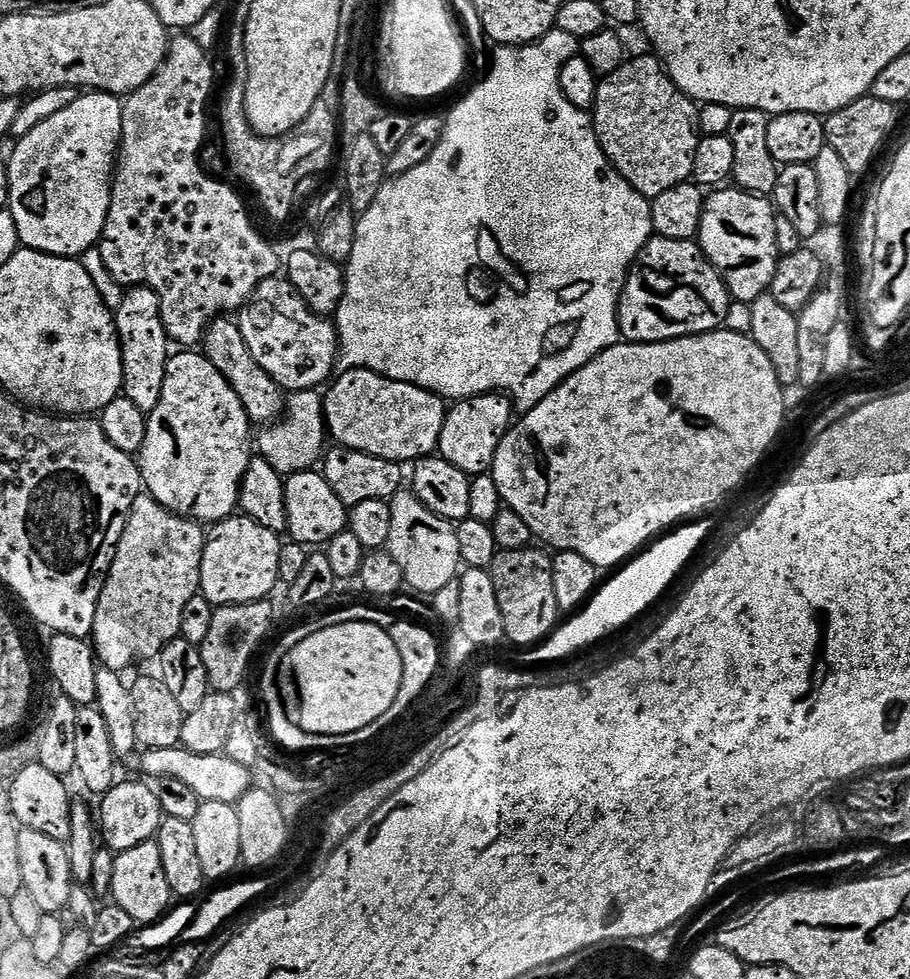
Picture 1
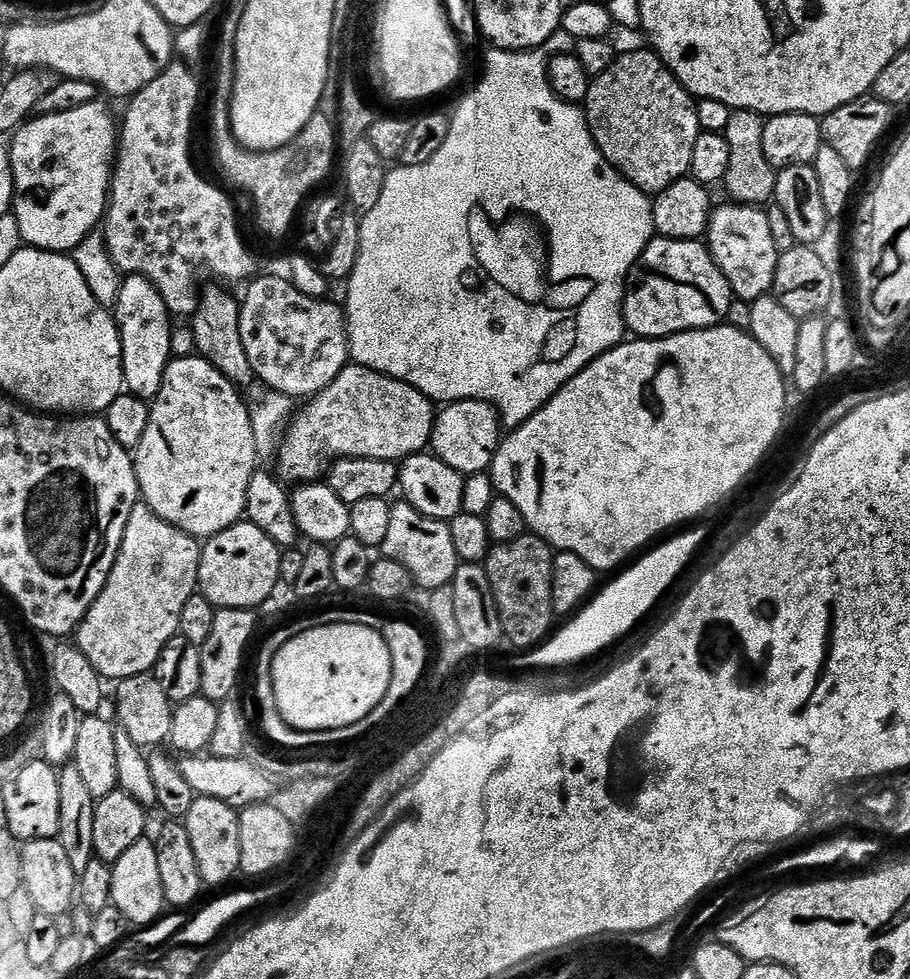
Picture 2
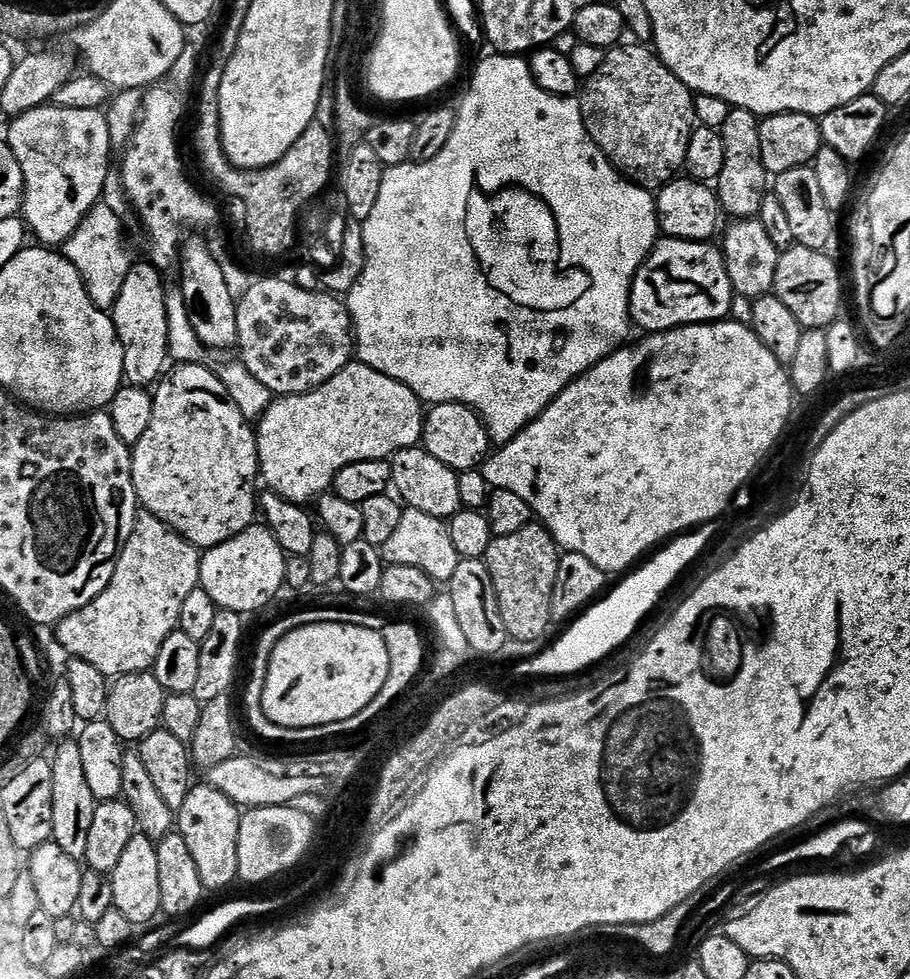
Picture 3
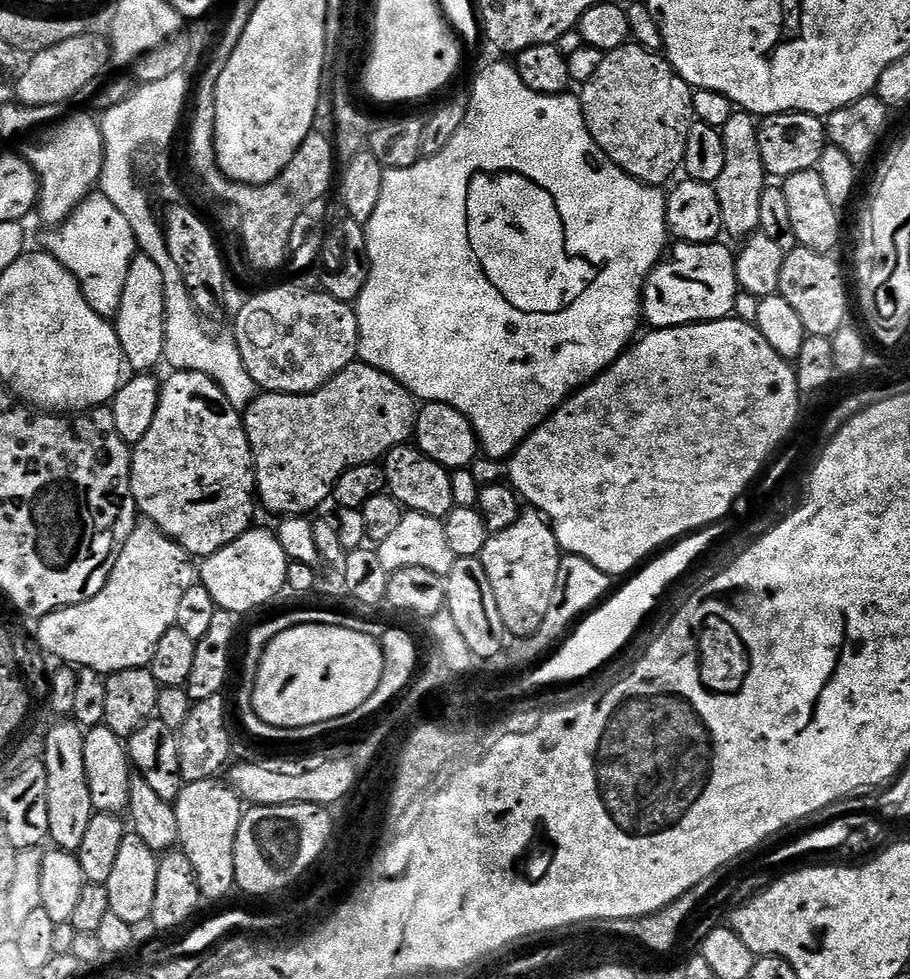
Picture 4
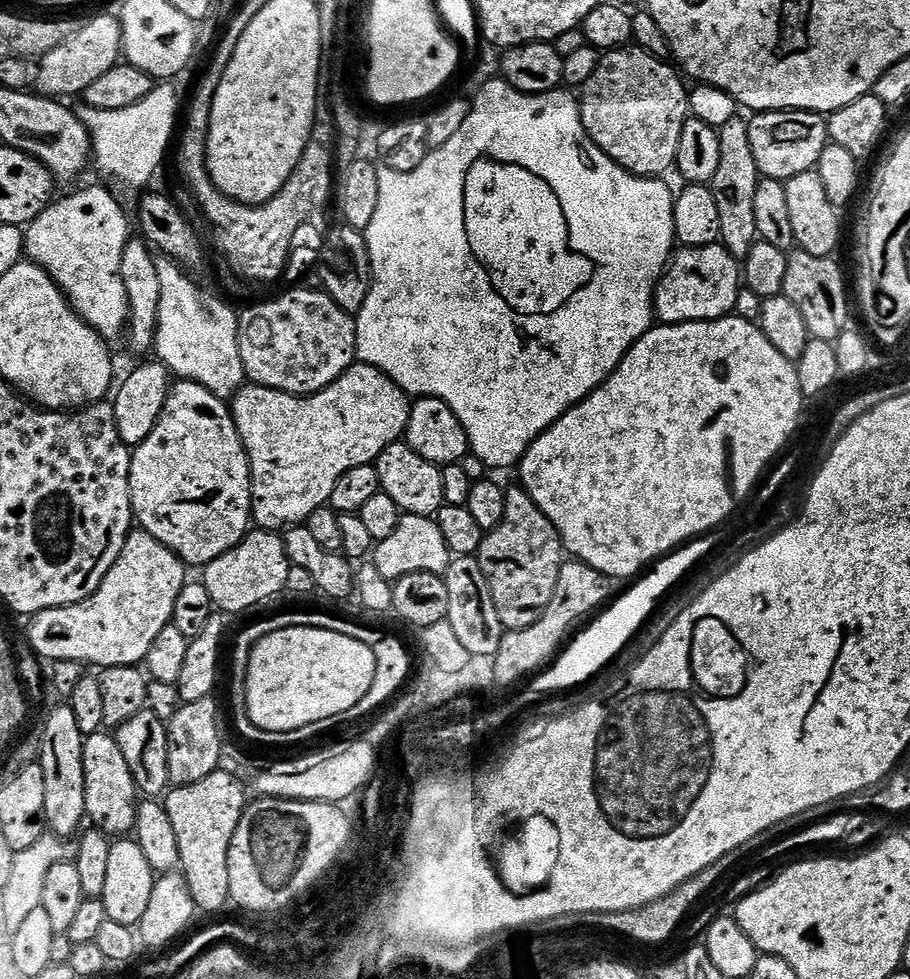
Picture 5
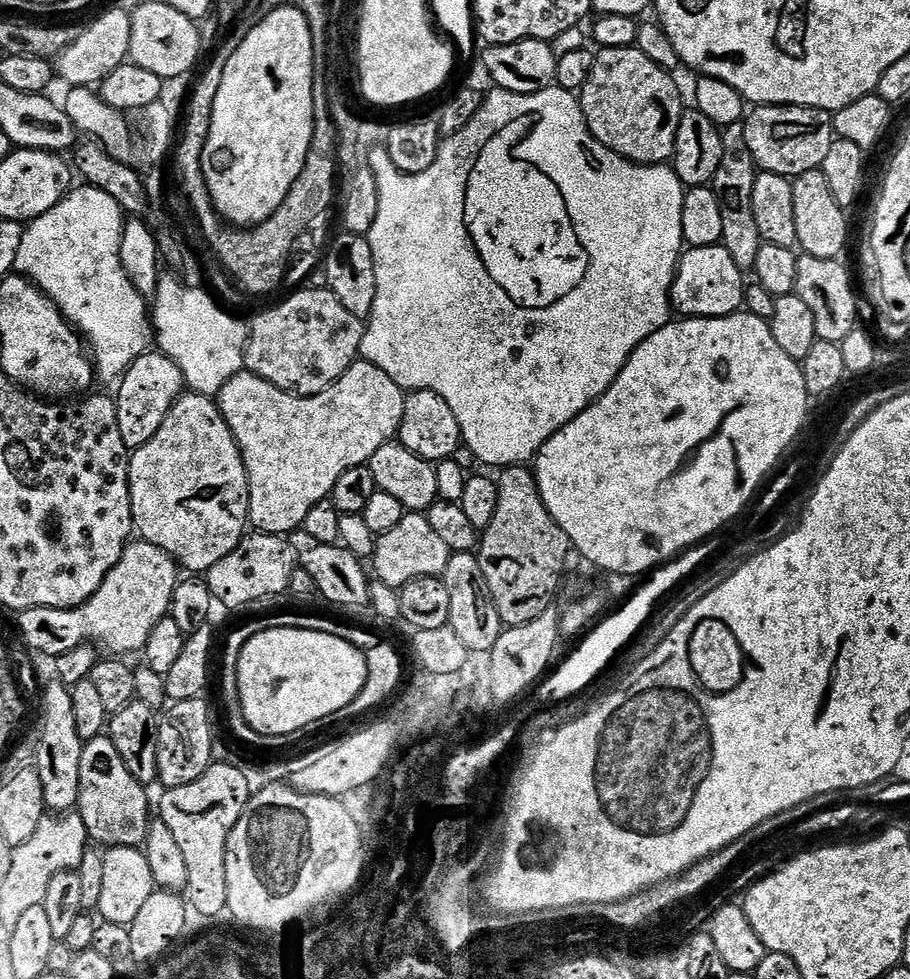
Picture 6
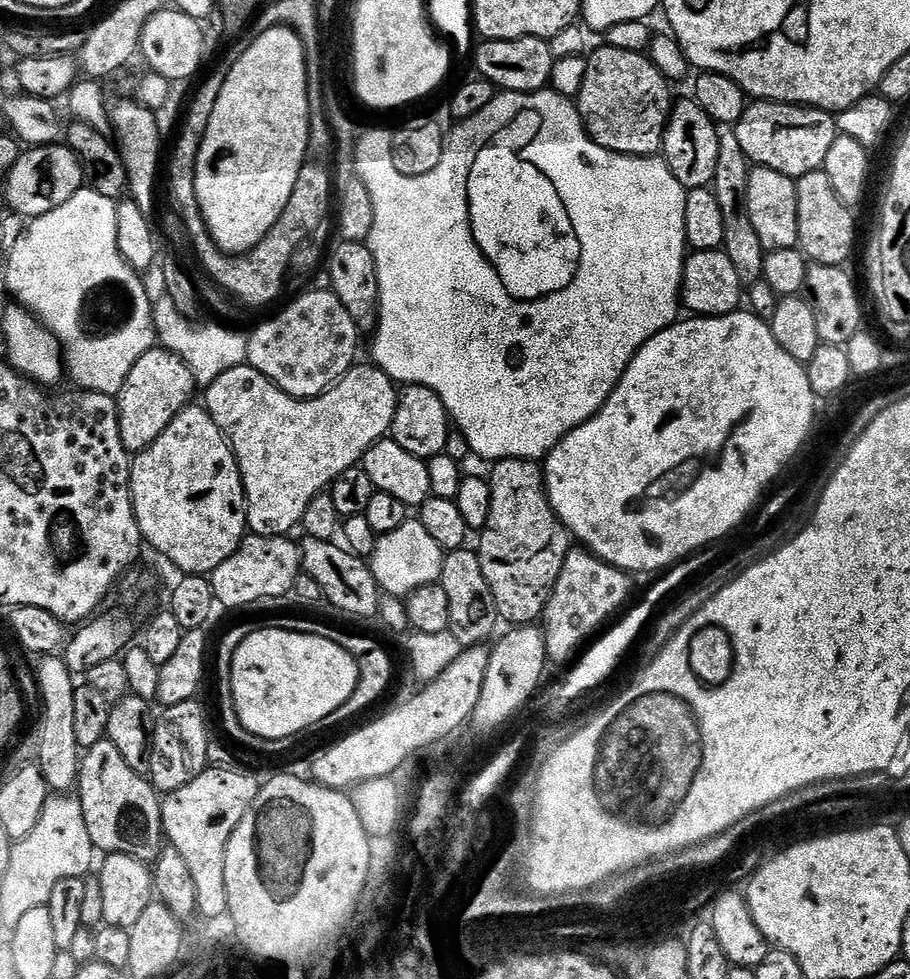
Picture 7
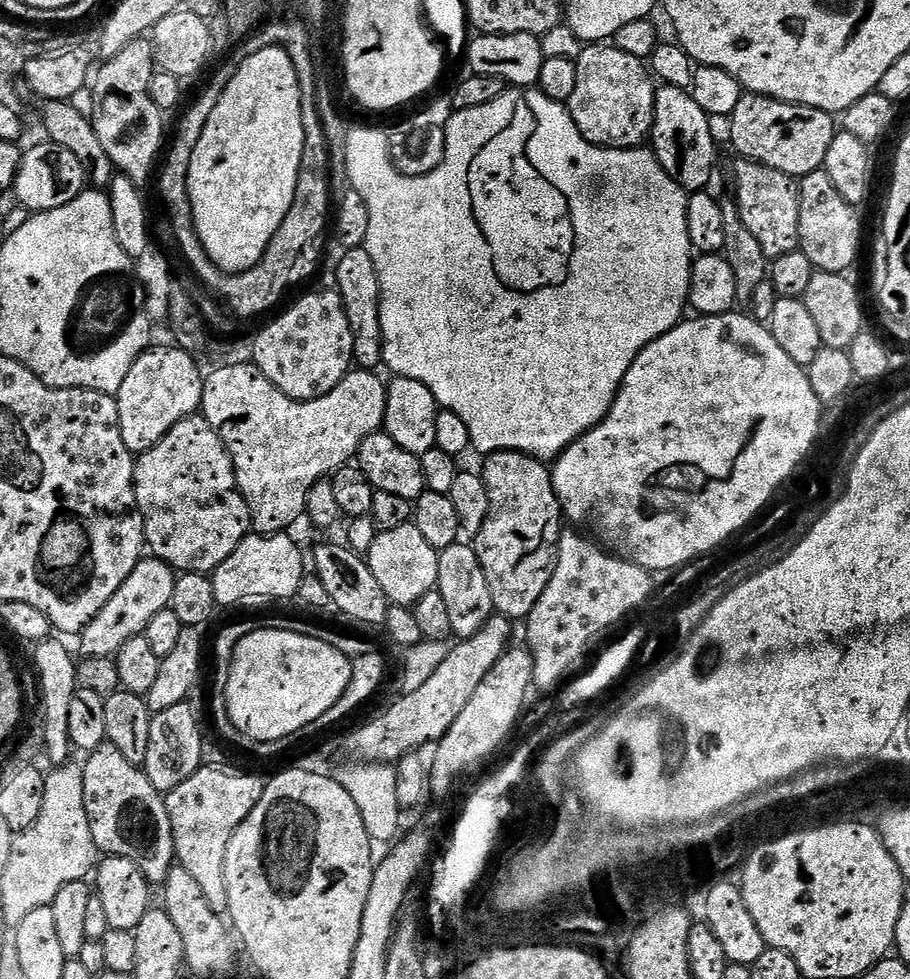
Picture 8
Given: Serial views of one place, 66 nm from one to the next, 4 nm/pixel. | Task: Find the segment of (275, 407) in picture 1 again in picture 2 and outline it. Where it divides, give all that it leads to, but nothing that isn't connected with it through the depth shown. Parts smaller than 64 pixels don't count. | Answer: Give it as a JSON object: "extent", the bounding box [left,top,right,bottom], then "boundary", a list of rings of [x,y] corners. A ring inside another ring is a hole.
{"extent":[190,286,254,386],"boundary":[[[224,286],[205,287],[196,301],[196,313],[190,317],[190,331],[195,351],[203,360],[209,360],[231,384],[243,386],[253,383],[254,373],[250,358],[246,358],[246,346],[242,346],[240,329],[241,301],[231,296]]]}

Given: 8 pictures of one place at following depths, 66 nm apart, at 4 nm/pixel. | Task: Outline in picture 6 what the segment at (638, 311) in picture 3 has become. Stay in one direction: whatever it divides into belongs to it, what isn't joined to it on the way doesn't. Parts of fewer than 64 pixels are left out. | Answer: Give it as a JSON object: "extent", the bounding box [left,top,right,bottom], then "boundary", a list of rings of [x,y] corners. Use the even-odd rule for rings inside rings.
{"extent":[672,243,745,317],"boundary":[[[719,243],[714,246],[688,248],[681,255],[672,283],[672,306],[681,317],[731,316],[744,308],[745,273],[734,264],[729,250]]]}

